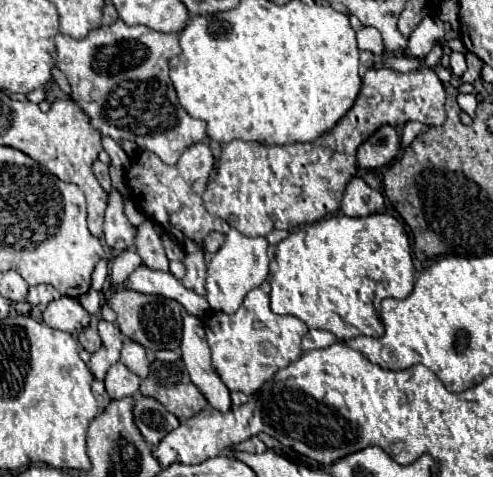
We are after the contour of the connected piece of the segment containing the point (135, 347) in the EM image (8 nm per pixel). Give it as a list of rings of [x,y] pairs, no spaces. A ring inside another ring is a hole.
[[[130,339],[124,341],[120,363],[140,378],[146,378],[149,374],[150,362],[146,359],[146,351],[140,343],[134,343]]]

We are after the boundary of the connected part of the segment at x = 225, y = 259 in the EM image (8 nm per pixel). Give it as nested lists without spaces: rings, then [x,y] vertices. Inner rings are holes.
[[[230,229],[226,235],[224,245],[210,257],[208,263],[208,277],[206,277],[206,299],[214,311],[222,313],[234,313],[246,293],[254,287],[260,287],[268,277],[268,241],[266,237],[246,237],[236,229]]]

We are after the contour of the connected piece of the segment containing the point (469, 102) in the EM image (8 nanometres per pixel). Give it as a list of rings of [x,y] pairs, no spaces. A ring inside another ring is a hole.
[[[458,95],[457,96],[457,103],[460,105],[460,109],[462,111],[466,111],[466,113],[471,117],[475,117],[476,111],[476,101],[474,99],[474,95]]]

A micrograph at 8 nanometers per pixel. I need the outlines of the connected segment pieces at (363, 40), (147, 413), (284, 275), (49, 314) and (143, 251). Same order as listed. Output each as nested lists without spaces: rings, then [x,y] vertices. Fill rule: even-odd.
[[[362,27],[356,33],[356,39],[358,39],[358,49],[360,51],[372,51],[374,55],[384,55],[384,43],[382,43],[382,37],[380,37],[378,29]]]
[[[136,397],[134,419],[140,433],[152,447],[178,427],[178,419],[152,397]]]
[[[388,213],[366,217],[332,215],[302,225],[280,241],[276,273],[270,275],[272,311],[294,315],[310,329],[334,333],[340,341],[370,335],[382,337],[378,305],[384,297],[404,299],[414,287],[414,265],[404,225]]]
[[[60,297],[48,303],[48,307],[42,313],[42,321],[52,329],[76,335],[84,327],[88,327],[90,313],[78,301],[70,297]]]
[[[146,219],[136,229],[138,229],[136,249],[138,249],[138,255],[142,257],[144,265],[148,265],[150,269],[168,271],[168,257],[166,257],[166,251],[162,247],[162,241],[154,229],[154,223],[150,219]]]

